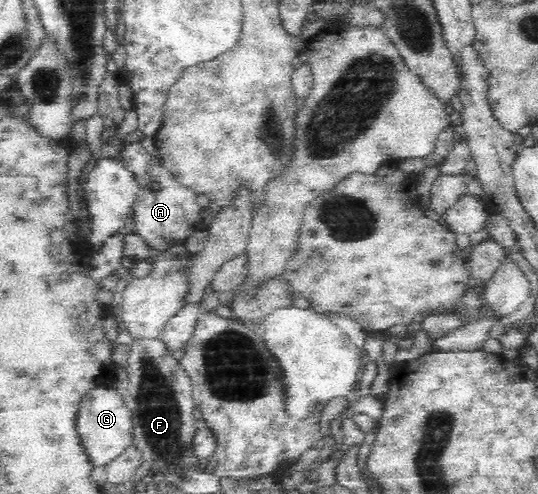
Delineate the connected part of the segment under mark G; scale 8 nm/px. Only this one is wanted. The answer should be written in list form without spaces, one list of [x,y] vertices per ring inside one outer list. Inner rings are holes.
[[[110,385],[89,390],[81,400],[77,418],[77,432],[93,467],[105,467],[115,461],[128,446],[133,445],[134,423],[124,396]]]

